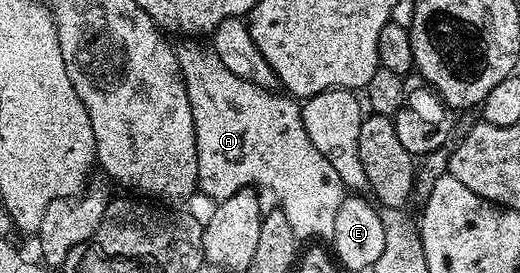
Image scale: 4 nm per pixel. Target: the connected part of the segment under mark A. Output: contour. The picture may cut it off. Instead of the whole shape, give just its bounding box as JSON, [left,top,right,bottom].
[176,37,344,241]

